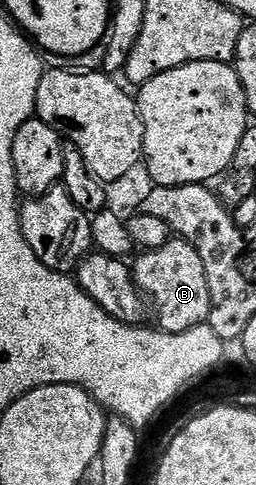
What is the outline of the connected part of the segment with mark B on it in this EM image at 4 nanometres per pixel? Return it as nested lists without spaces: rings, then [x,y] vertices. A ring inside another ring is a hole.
[[[172,237],[160,249],[142,251],[139,256],[132,263],[132,274],[139,291],[152,304],[153,314],[154,311],[158,314],[157,330],[171,335],[203,326],[210,318],[212,297],[208,293],[204,261],[200,261],[200,253],[196,253],[194,246],[184,238]]]

